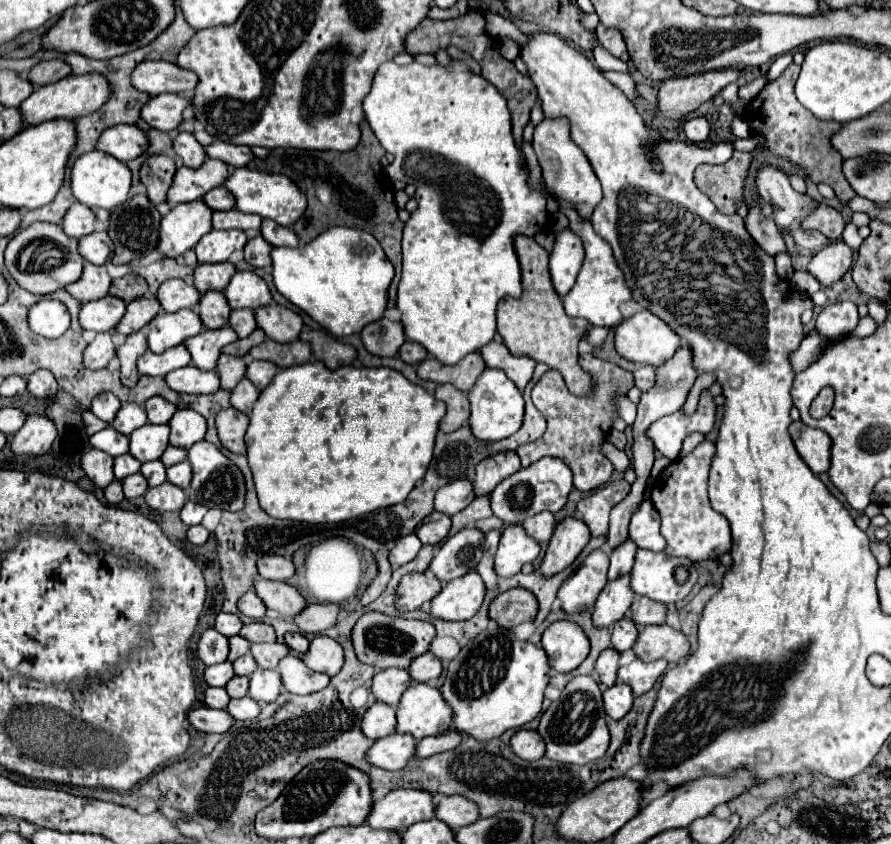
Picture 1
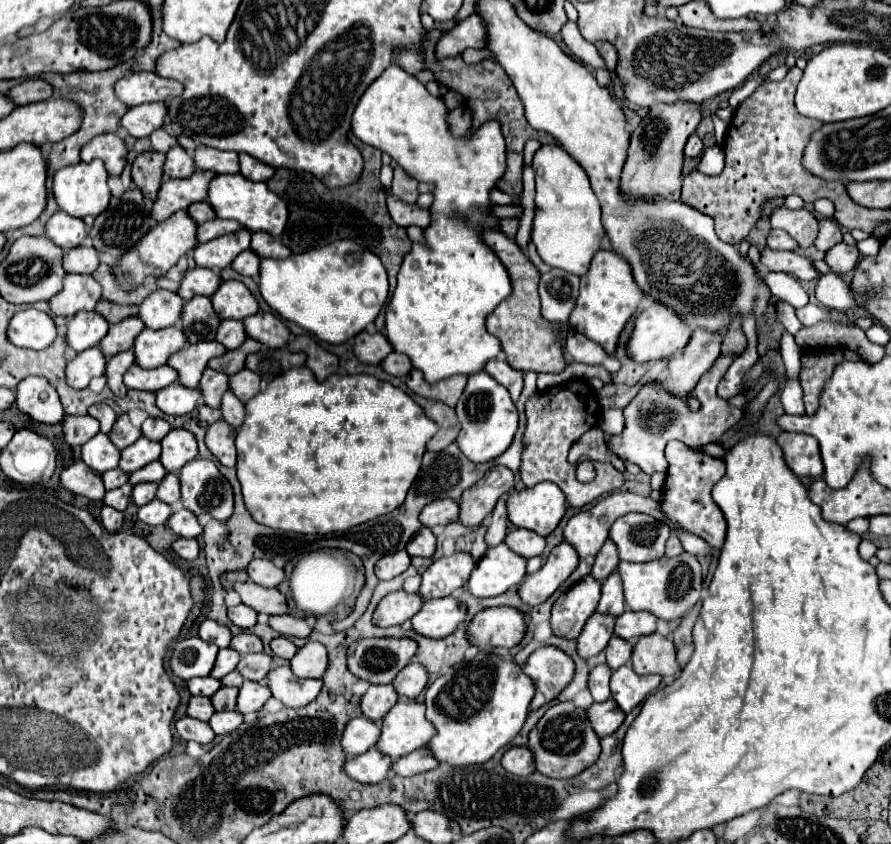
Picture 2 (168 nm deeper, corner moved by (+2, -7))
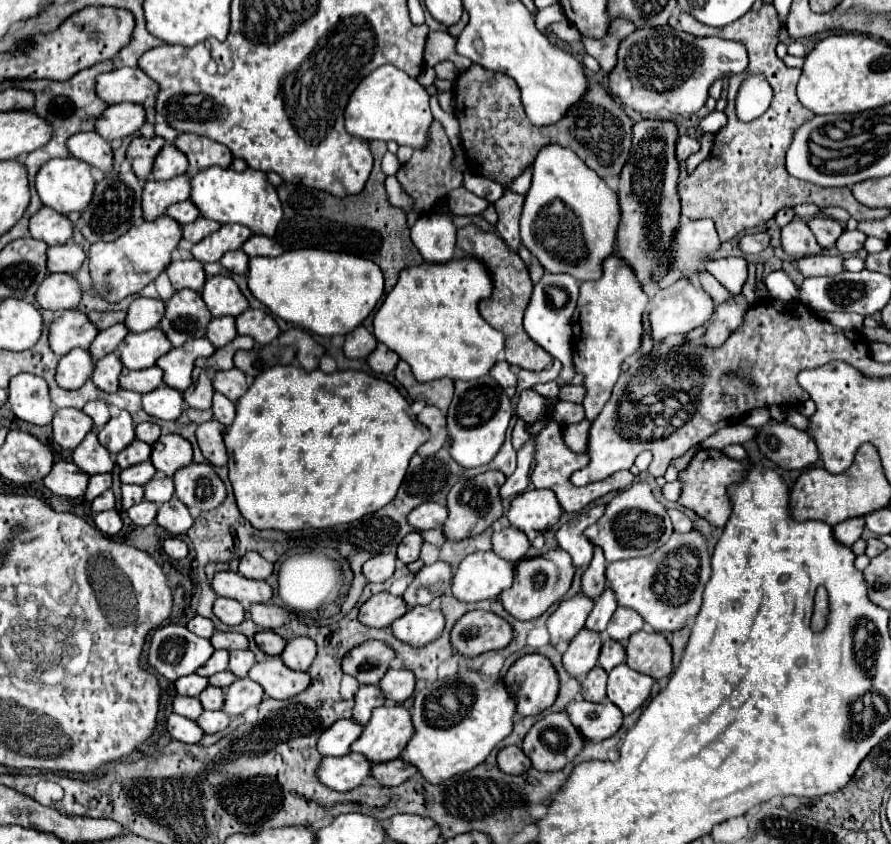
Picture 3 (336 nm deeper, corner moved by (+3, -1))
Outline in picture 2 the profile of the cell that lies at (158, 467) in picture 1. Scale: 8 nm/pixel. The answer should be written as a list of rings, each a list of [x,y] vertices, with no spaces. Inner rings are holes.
[[[138,483],[132,489],[132,503],[136,507],[146,505],[148,501],[152,501],[156,497],[156,489],[158,489],[158,483]]]

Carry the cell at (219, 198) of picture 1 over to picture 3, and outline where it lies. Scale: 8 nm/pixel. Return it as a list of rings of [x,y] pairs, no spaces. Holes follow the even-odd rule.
[[[191,201],[175,203],[175,205],[171,205],[165,213],[167,213],[169,217],[173,217],[175,221],[179,221],[179,225],[187,225],[187,223],[195,221],[195,219],[201,215],[199,209],[197,209],[197,205],[191,203]]]

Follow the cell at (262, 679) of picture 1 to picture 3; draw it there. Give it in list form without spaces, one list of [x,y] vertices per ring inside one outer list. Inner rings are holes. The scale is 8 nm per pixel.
[[[249,677],[237,679],[233,685],[229,685],[229,689],[225,693],[223,711],[227,711],[231,717],[235,717],[235,715],[241,715],[247,707],[259,705],[261,699],[263,699],[263,687],[259,687]]]

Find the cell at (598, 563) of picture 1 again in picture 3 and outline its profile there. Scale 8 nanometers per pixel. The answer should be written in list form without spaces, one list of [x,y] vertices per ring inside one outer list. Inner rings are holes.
[[[583,593],[565,599],[547,619],[547,629],[551,633],[551,643],[557,645],[561,641],[571,641],[583,627],[593,609],[593,601]]]

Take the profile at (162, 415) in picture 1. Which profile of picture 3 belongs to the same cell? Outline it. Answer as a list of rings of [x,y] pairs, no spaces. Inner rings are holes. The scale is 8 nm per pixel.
[[[147,421],[147,423],[139,423],[137,429],[135,429],[135,433],[137,433],[137,439],[153,445],[157,441],[157,437],[161,435],[161,427],[157,423],[149,423]]]

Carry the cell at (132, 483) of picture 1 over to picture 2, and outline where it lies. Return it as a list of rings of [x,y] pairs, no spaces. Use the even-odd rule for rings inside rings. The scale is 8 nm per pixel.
[[[124,485],[124,487],[118,487],[118,489],[112,489],[104,495],[102,503],[108,505],[108,507],[114,507],[116,511],[124,511],[128,501],[130,501],[130,493],[132,493],[132,485]]]

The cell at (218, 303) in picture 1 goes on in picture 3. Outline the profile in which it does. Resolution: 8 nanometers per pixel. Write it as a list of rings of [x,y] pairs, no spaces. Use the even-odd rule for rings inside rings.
[[[183,289],[177,291],[171,301],[167,301],[167,309],[159,327],[167,333],[173,347],[181,347],[189,339],[205,337],[209,321],[211,313],[201,299],[201,293]]]

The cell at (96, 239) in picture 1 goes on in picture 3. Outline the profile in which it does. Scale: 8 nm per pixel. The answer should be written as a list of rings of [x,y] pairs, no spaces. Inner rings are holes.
[[[65,243],[57,247],[49,247],[47,251],[47,267],[51,273],[77,273],[83,265],[87,253],[79,243]]]

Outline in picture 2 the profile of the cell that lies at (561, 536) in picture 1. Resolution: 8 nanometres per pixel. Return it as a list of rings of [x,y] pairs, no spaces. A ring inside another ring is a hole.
[[[568,543],[556,545],[546,563],[536,573],[528,573],[524,577],[524,583],[518,589],[520,599],[528,607],[544,603],[570,577],[570,573],[576,567],[578,567],[576,551],[572,551]]]

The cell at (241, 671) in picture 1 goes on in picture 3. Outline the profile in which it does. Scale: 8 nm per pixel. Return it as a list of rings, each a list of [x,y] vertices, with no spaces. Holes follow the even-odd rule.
[[[223,671],[223,673],[215,673],[213,677],[209,677],[209,683],[215,685],[215,687],[229,687],[235,679],[237,679],[235,673],[231,673],[231,671]]]

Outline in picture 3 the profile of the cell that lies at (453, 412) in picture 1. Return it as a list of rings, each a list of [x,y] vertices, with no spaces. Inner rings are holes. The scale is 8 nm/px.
[[[425,405],[425,409],[417,415],[417,419],[429,427],[431,437],[427,443],[423,443],[417,453],[421,457],[431,457],[435,455],[445,443],[447,443],[447,417],[441,413],[441,409],[437,409],[435,405]]]

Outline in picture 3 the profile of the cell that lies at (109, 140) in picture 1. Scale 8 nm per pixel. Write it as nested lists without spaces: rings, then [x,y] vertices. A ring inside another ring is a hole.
[[[75,133],[71,141],[67,141],[67,147],[73,157],[87,161],[89,165],[97,167],[101,173],[113,171],[113,147],[107,139],[103,139],[99,133]]]

